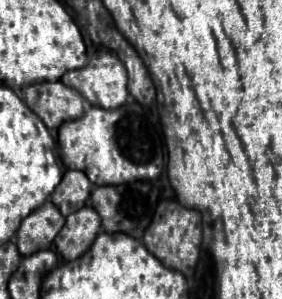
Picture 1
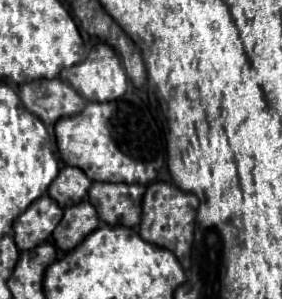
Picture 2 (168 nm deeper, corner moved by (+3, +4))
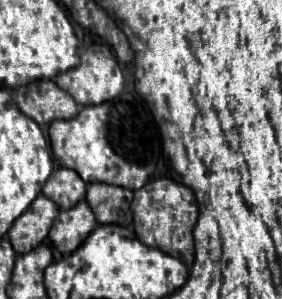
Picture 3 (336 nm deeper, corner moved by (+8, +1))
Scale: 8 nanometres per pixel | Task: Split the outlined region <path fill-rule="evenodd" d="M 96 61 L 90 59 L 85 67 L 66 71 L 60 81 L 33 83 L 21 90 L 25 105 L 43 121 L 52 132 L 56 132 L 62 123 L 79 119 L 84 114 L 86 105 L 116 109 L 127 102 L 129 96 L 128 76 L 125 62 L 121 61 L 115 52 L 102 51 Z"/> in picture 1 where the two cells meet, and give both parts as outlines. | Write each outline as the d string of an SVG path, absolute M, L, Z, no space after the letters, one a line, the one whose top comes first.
M102 51L96 61L90 59L85 67L66 71L60 82L82 95L86 105L116 109L127 102L128 76L125 62L115 52Z
M60 81L33 83L23 88L21 95L25 105L52 132L64 122L79 119L86 108L82 95Z

